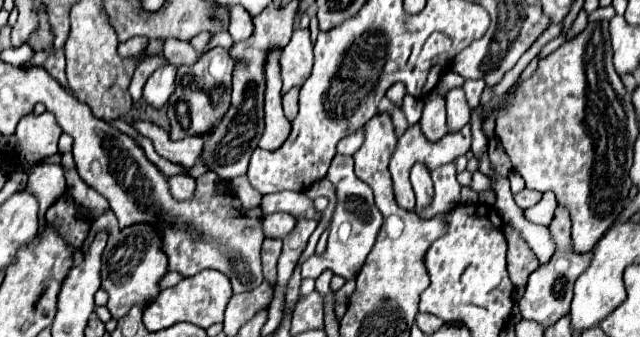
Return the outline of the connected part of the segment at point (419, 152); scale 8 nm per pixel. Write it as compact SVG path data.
M414 123L406 129L406 133L400 137L398 147L390 159L390 173L392 173L392 181L394 181L394 193L396 193L396 201L404 207L404 209L414 209L414 193L412 193L412 185L410 185L410 169L416 161L424 163L430 171L438 169L446 163L450 163L452 159L465 155L470 149L470 125L466 125L462 131L456 133L446 133L442 139L438 141L428 141L426 135L420 129L420 123Z

